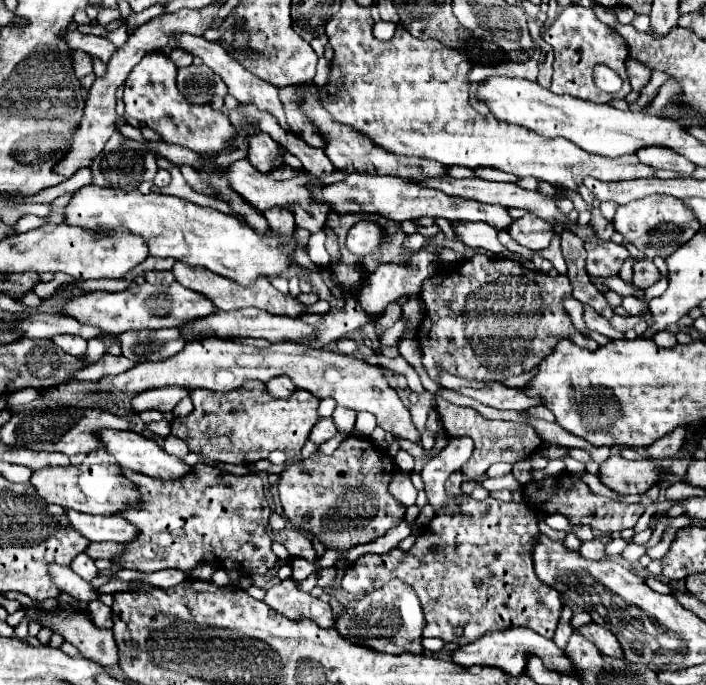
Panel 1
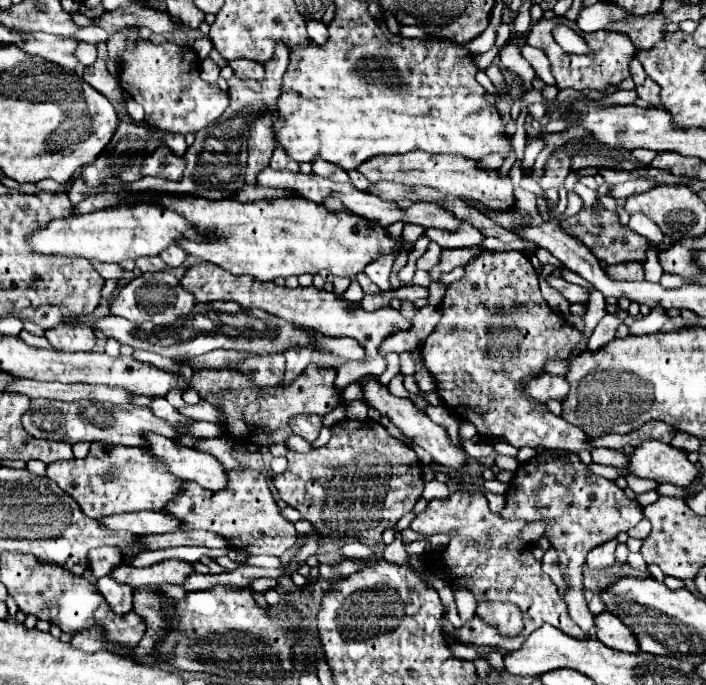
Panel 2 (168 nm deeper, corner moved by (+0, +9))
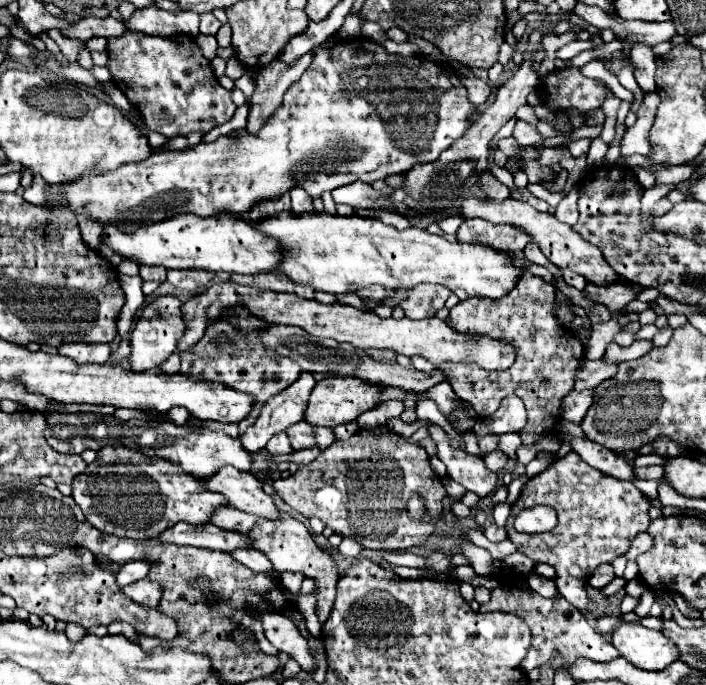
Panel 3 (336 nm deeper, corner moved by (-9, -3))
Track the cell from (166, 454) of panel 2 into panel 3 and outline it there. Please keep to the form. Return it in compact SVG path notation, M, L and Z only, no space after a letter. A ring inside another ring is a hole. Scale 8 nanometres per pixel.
M233 466L221 468L215 476L205 480L205 486L213 492L223 494L229 504L241 512L249 512L261 518L279 518L279 508L269 494L265 494L261 480L251 472L239 472Z

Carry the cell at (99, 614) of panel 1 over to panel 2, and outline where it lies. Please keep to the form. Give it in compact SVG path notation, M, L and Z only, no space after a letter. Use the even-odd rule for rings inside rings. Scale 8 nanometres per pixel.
M108 576L100 578L96 582L98 590L102 592L102 596L106 598L106 602L110 604L110 610L114 614L126 614L132 610L132 588L126 584L118 584L114 580L110 580Z

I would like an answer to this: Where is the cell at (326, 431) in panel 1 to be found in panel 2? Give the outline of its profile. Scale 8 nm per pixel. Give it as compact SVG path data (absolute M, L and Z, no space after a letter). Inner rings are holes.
M296 416L290 420L290 426L294 434L302 436L308 442L314 442L318 438L318 432L322 428L322 418L320 416Z

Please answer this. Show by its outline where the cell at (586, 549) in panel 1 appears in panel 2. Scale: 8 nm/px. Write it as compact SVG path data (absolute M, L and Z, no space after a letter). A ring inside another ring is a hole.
M614 538L614 540L608 540L608 544L602 544L598 548L592 548L588 552L588 558L586 558L588 566L590 568L606 568L606 566L610 566L614 562L616 544L618 544L618 540Z

